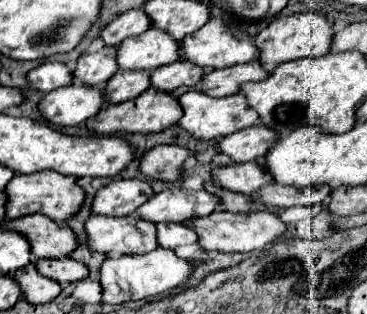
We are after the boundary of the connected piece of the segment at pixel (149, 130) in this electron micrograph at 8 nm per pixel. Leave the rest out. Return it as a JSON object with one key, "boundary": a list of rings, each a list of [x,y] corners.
{"boundary":[[[148,88],[138,98],[122,102],[122,104],[106,104],[96,116],[86,120],[86,126],[90,132],[104,136],[104,134],[156,134],[162,132],[166,126],[176,124],[176,120],[182,116],[182,108],[178,100],[166,92]]]}

